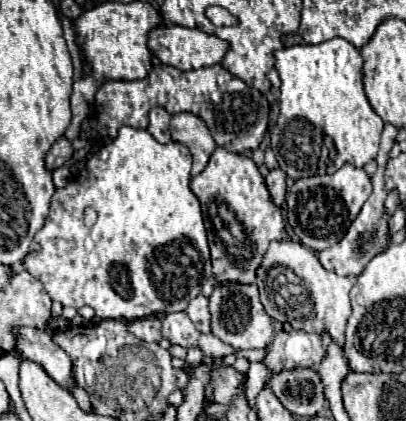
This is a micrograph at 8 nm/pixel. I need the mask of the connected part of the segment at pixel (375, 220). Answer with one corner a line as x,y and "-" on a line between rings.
380,150
378,154
378,170
376,174
372,176
372,194
370,198
364,202
362,206
362,212
358,214
358,218
354,220
354,224
348,228
346,236
334,246
334,248
328,248
328,250
322,250
318,254
322,266
326,270
332,270
340,276
358,276
362,272
362,268
366,268
366,264
378,254
382,252
386,246
388,246
388,218
384,214
384,200
386,200
386,190
384,190
384,152

